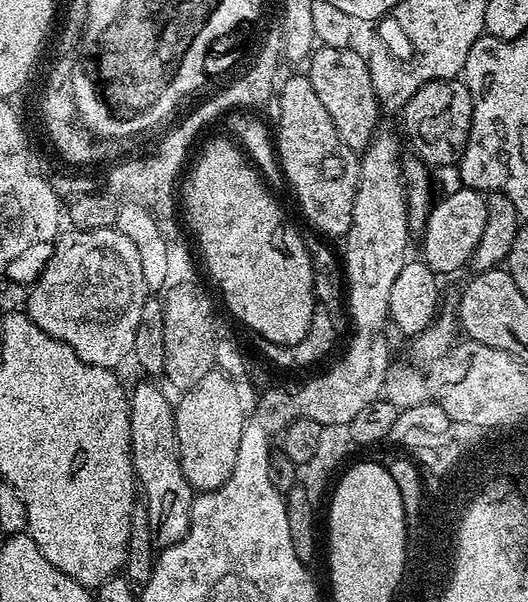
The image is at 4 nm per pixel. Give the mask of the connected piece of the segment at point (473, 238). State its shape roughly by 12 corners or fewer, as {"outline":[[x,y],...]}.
{"outline":[[456,186],[435,201],[422,259],[437,274],[469,267],[485,193]]}

